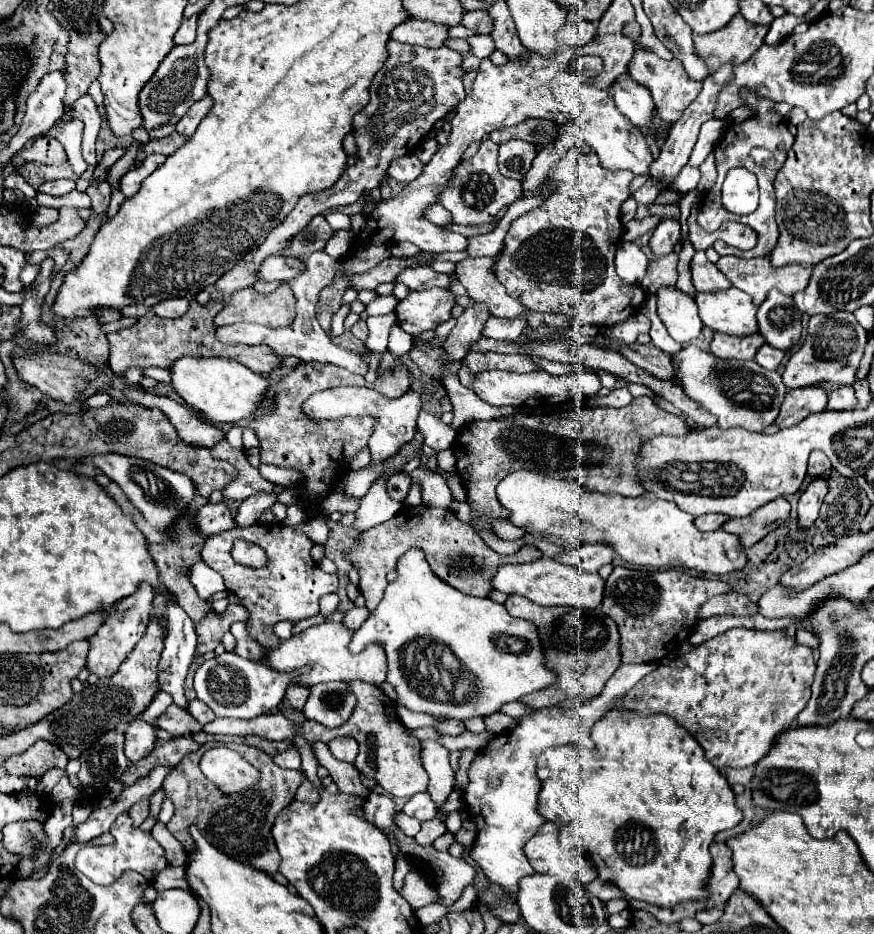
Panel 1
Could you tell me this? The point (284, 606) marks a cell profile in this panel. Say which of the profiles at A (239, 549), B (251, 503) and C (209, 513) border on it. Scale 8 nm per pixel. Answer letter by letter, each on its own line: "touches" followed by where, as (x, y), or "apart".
A: touches (251, 543)
B: touches (247, 526)
C: touches (220, 531)

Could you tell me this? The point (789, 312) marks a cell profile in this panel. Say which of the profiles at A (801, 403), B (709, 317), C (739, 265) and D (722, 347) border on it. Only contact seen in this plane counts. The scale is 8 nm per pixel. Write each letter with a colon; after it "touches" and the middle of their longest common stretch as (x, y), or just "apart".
A: apart
B: touches (757, 320)
C: touches (779, 291)
D: touches (763, 337)

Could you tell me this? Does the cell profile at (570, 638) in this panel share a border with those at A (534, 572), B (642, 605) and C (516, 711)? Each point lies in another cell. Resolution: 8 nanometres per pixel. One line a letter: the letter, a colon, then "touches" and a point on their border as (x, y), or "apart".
A: touches (554, 605)
B: touches (617, 631)
C: touches (527, 705)

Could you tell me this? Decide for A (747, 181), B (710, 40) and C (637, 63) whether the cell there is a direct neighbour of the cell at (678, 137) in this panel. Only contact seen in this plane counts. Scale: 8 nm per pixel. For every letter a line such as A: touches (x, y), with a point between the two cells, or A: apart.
A: apart
B: touches (722, 65)
C: touches (689, 104)

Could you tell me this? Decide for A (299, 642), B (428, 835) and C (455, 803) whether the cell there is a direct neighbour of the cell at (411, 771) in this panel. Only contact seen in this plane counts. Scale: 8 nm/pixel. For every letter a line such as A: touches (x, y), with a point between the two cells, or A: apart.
A: touches (364, 681)
B: apart
C: apart

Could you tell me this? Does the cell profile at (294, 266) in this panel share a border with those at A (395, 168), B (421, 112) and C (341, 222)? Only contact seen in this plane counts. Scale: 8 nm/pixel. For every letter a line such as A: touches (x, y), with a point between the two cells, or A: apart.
A: apart
B: touches (263, 260)
C: apart

